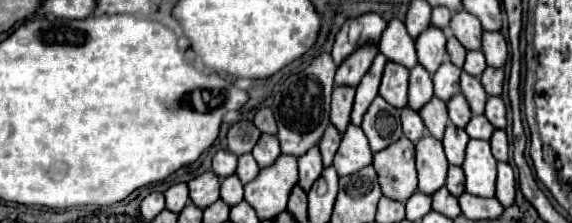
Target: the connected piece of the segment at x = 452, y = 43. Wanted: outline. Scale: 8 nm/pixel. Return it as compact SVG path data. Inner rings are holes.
M449 35L449 37L447 37L447 55L449 55L449 61L451 61L455 67L461 67L465 53L467 53L465 47L463 47L453 35Z

